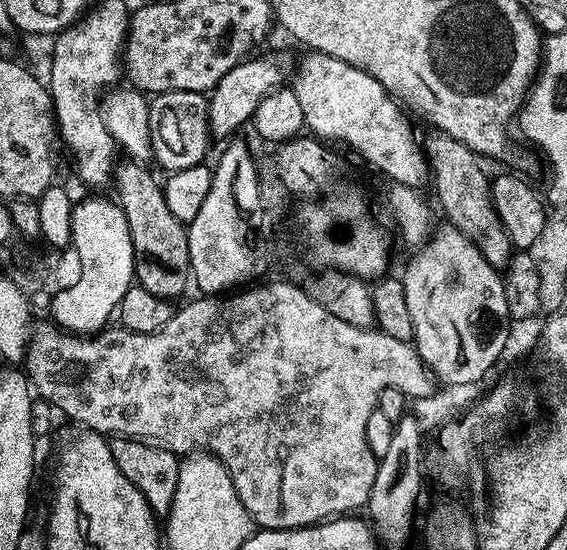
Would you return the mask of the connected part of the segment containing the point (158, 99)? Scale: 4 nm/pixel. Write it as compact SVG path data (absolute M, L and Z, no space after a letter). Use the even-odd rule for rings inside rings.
M160 92L149 101L153 163L166 168L167 173L188 170L188 166L196 166L207 159L212 137L206 101L207 97L201 92Z

